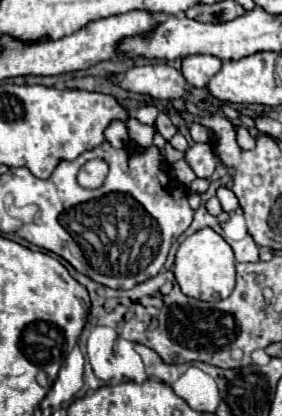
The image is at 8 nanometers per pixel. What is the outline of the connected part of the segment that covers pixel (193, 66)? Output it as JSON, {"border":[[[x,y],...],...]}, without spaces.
{"border":[[[191,55],[183,59],[183,77],[189,87],[205,87],[209,79],[221,69],[221,59],[213,55]]]}

